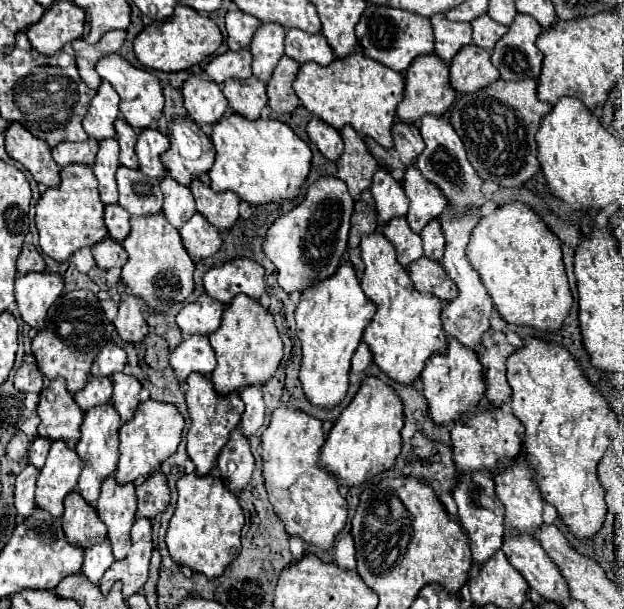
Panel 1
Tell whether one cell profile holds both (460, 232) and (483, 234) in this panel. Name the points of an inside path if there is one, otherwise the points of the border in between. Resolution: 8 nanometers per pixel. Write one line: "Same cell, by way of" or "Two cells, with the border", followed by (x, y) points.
Two cells, with the border (483, 217), (478, 221), (470, 235), (467, 256), (472, 262), (473, 268), (480, 274), (485, 290), (488, 291), (489, 296), (492, 298), (494, 309)

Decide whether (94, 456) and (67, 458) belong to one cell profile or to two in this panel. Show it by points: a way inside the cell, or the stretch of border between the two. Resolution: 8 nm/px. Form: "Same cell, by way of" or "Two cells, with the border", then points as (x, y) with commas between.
Two cells, with the border (75, 448), (78, 455), (85, 461), (84, 469), (82, 469), (78, 479), (77, 490)

